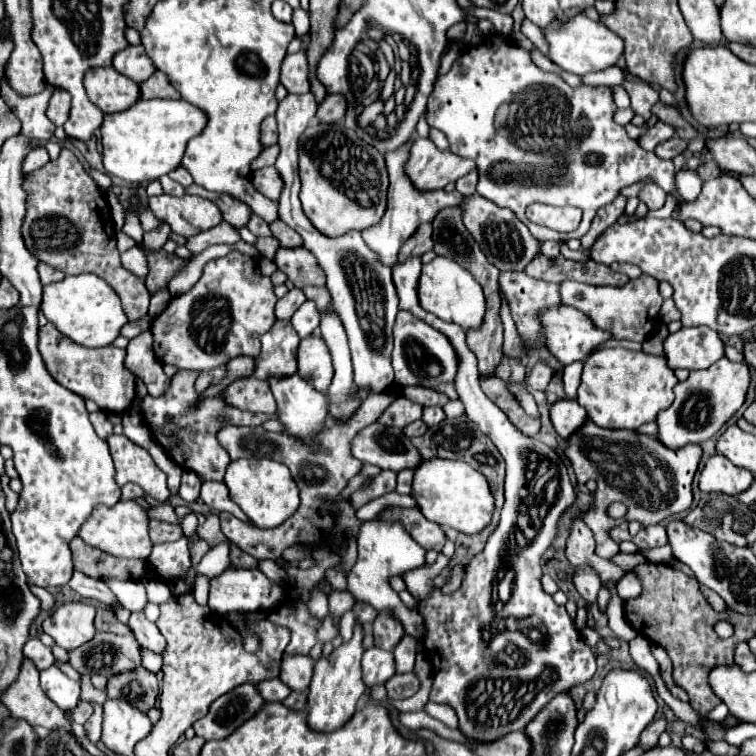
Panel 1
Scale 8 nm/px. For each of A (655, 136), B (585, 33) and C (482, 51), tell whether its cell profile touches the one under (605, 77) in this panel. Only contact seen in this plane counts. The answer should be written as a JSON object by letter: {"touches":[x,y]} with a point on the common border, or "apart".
{"A":"apart","B":{"touches":[599,70]},"C":{"touches":[596,86]}}

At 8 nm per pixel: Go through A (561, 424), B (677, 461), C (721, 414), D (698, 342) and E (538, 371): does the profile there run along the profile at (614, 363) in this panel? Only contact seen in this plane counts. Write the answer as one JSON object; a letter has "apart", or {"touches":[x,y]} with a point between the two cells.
{"A":{"touches":[582,406]},"B":{"touches":[608,427]},"C":{"touches":[671,404]},"D":{"touches":[667,364]},"E":"apart"}

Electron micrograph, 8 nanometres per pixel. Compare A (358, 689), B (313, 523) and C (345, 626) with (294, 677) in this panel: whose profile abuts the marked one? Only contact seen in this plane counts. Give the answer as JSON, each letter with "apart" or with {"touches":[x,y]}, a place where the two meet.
{"A":{"touches":[312,675]},"B":"apart","C":"apart"}

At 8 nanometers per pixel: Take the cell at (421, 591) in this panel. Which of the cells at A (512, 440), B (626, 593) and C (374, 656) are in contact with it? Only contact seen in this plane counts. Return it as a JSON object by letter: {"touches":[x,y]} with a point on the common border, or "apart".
{"A":{"touches":[426,596]},"B":"apart","C":"apart"}

